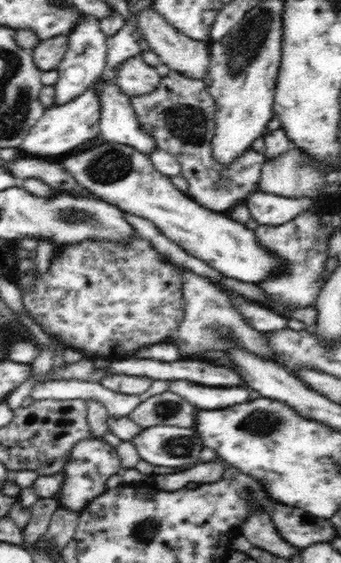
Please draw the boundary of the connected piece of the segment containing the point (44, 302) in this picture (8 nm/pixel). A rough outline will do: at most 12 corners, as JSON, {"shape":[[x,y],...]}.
{"shape":[[148,240],[56,247],[23,307],[113,362],[176,334],[178,265]]}

